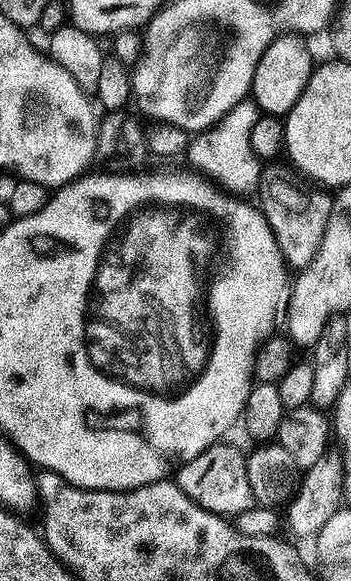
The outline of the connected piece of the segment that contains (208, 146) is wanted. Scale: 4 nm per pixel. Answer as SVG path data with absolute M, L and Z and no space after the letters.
M253 100L241 102L225 114L216 125L209 126L207 130L195 133L191 137L190 146L184 155L185 161L190 161L192 169L199 170L197 172L199 175L205 176L227 195L253 195L264 178L264 173L262 174L264 164L252 152L252 128L258 117L260 111Z

